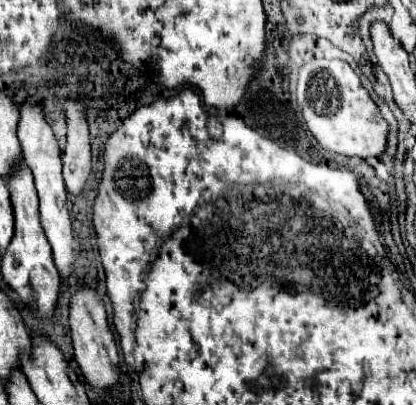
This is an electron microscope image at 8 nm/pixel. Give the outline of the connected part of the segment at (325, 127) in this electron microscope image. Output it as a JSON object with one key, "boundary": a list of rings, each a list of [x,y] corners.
{"boundary":[[[312,59],[304,63],[298,71],[298,85],[296,85],[296,99],[304,113],[306,125],[318,143],[338,155],[358,155],[366,157],[380,157],[386,149],[386,135],[388,123],[382,119],[376,103],[370,99],[368,91],[360,85],[356,71],[350,69],[336,69],[338,59]]]}

